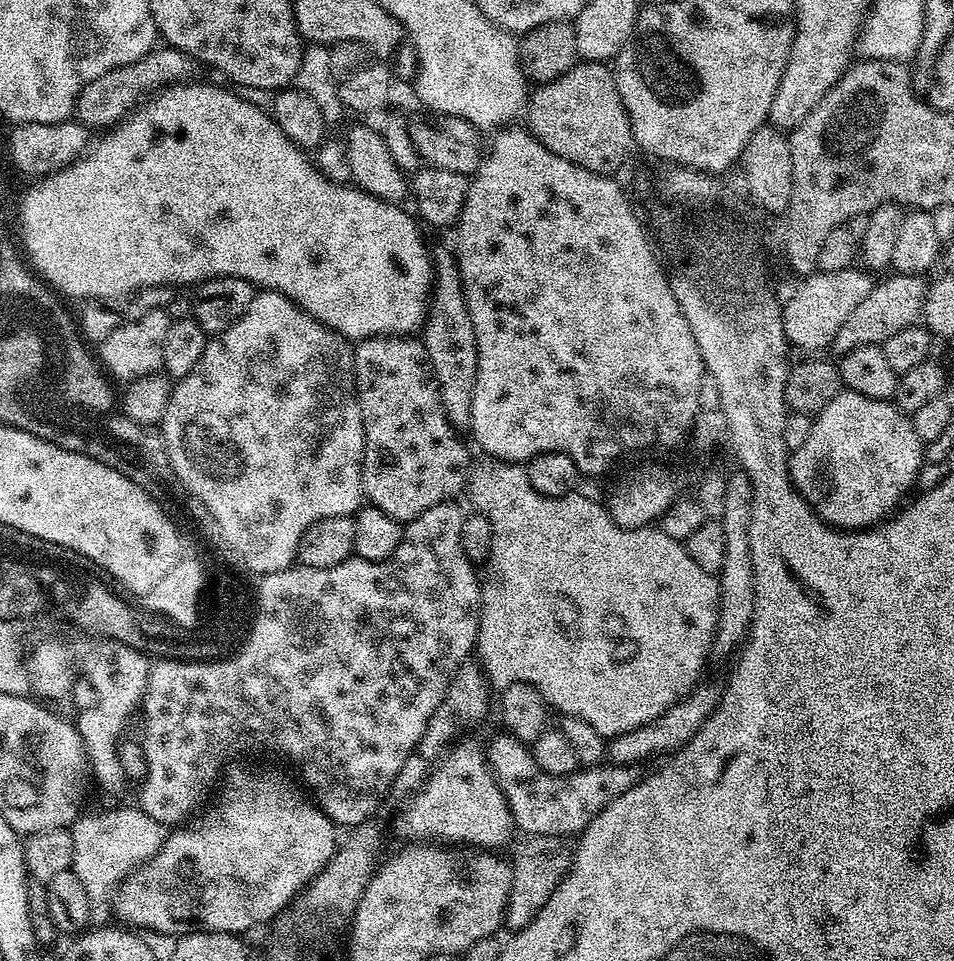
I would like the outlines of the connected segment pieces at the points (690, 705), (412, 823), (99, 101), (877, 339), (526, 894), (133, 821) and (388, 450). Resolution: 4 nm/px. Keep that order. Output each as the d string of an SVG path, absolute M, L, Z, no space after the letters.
M699 683L683 700L667 708L658 719L646 722L626 734L611 737L606 744L607 763L618 766L640 766L643 765L643 760L648 760L651 756L660 756L663 752L675 754L679 748L686 746L686 742L690 742L690 738L694 738L694 734L698 734L698 730L706 722L706 718L710 718L710 714L714 714L714 710L720 702L721 685L704 683Z
M468 739L453 743L427 782L401 807L405 808L396 816L396 832L404 842L439 842L485 850L500 850L503 844L513 843L510 806L492 774L485 745Z
M157 46L146 53L138 62L118 66L94 82L86 82L76 99L74 119L76 123L89 130L107 130L120 123L125 116L136 111L153 94L172 84L182 84L193 79L194 61L185 52L177 48Z
M892 274L889 280L876 282L870 294L851 311L846 322L842 323L838 334L834 335L831 351L836 351L837 357L845 356L858 346L883 346L886 338L898 334L898 330L906 330L906 326L917 323L924 311L924 291L926 280L924 276L901 276Z
M524 836L521 841L511 849L510 898L504 911L504 924L512 930L524 928L546 906L550 894L558 890L562 878L572 869L574 855L573 845L563 836Z
M132 806L132 808L116 808L113 812L100 812L97 816L81 815L70 831L74 838L74 862L70 870L81 879L82 886L90 897L93 923L98 926L105 925L109 921L108 916L110 918L112 914L113 892L119 887L121 881L157 853L162 842L168 837L169 829L165 825L154 822L154 818L140 811L139 807Z
M371 336L369 340L361 340L355 345L352 353L352 369L356 372L356 397L360 403L362 426L364 427L364 460L360 463L360 485L364 488L367 503L373 508L390 514L390 518L407 522L418 518L418 514L426 514L430 506L438 506L457 499L456 495L465 491L470 475L468 464L468 448L460 441L461 433L453 428L442 410L440 392L436 389L436 380L432 377L432 369L428 362L428 355L424 349L423 339L412 336Z

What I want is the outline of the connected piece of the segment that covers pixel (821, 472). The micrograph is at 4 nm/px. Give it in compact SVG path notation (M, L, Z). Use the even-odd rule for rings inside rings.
M842 390L836 395L834 402L830 402L830 406L826 406L821 412L815 413L812 425L810 426L810 435L806 438L806 442L802 442L802 446L791 449L788 473L792 475L792 484L796 487L797 492L800 493L800 497L819 514L820 519L823 520L824 523L831 524L833 528L841 530L863 530L881 523L881 521L901 503L899 500L911 490L912 484L914 488L914 485L920 478L920 467L924 461L925 447L924 441L918 438L918 434L914 430L911 419L909 419L905 413L901 412L900 409L896 407L895 403L887 400L866 398L857 392Z

